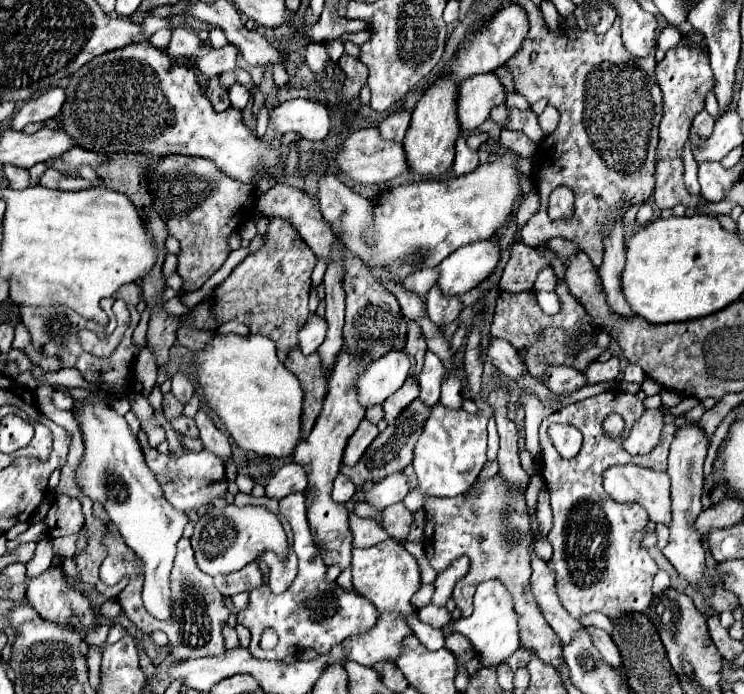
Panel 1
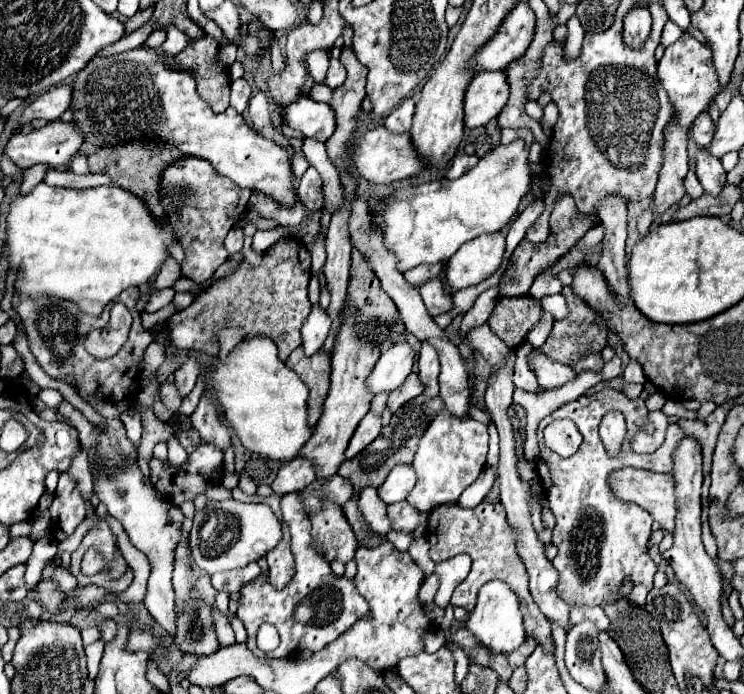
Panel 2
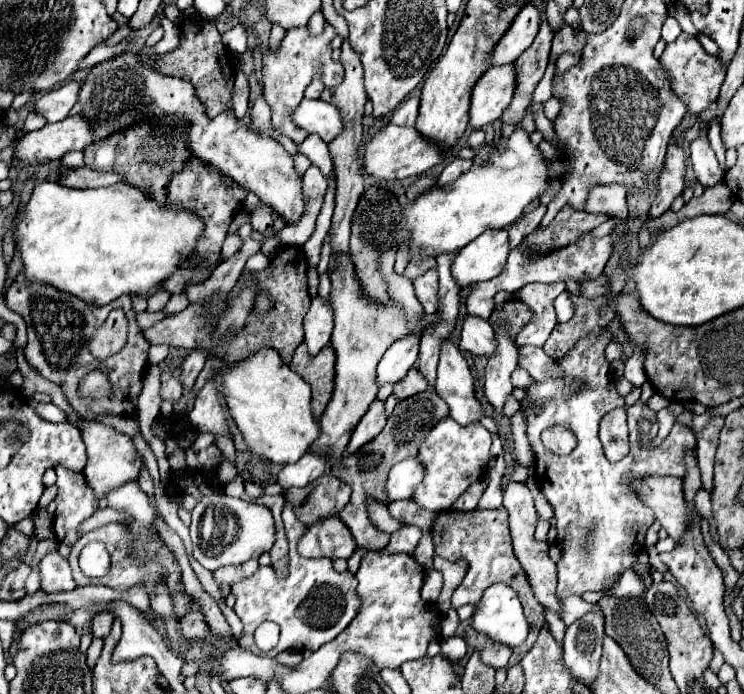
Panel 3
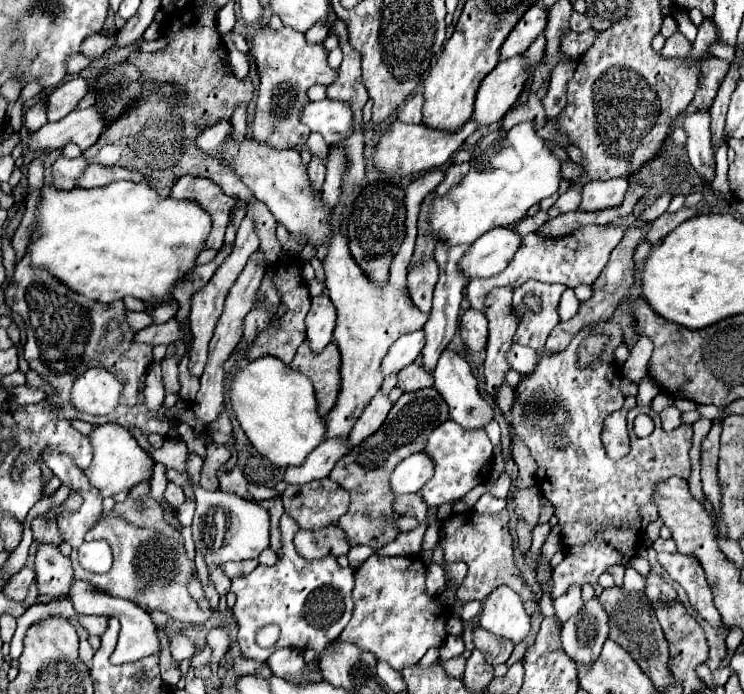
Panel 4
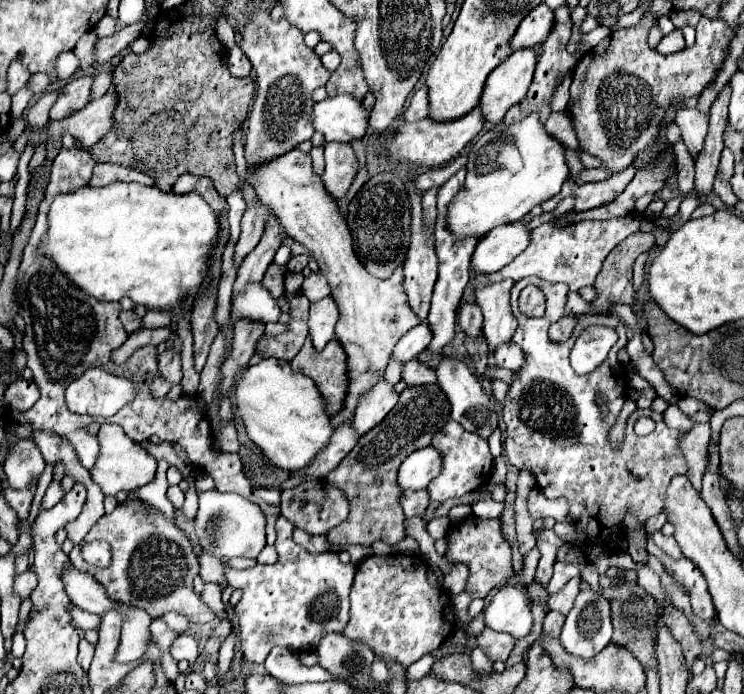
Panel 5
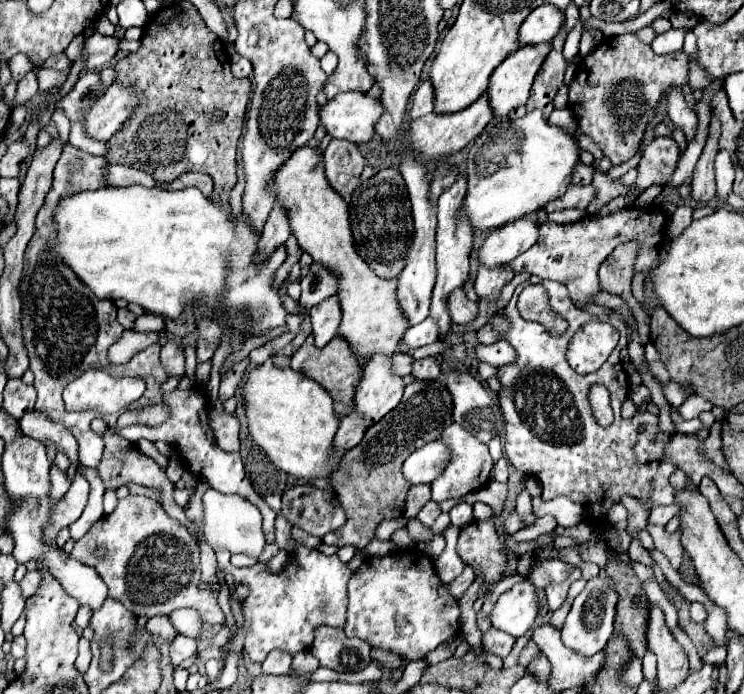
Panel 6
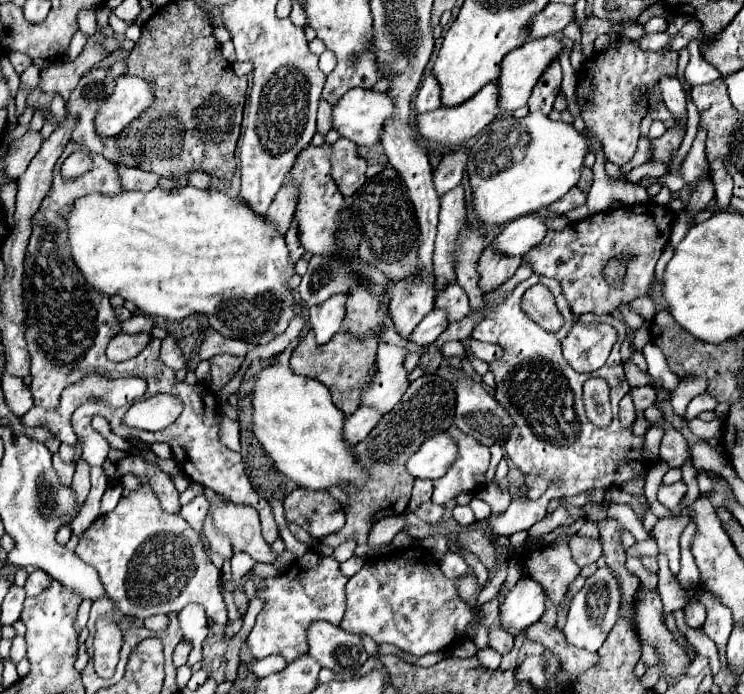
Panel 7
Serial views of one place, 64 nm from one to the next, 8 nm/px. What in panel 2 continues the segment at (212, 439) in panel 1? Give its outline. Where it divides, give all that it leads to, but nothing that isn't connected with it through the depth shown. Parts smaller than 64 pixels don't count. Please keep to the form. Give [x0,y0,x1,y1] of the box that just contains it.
[190,394,230,450]

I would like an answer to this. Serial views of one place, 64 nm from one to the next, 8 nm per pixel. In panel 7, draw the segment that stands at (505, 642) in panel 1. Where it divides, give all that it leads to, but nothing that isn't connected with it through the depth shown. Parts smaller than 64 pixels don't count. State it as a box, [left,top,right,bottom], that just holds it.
[500,576,544,632]

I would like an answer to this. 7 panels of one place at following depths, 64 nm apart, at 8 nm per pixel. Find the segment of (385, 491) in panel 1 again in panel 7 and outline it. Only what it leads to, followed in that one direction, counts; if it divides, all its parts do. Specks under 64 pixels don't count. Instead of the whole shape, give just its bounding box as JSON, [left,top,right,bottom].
[406,432,456,480]

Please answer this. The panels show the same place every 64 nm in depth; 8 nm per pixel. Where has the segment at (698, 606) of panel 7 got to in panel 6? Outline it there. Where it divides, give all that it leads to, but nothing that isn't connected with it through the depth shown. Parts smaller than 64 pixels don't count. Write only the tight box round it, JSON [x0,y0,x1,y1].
[689,602,708,623]

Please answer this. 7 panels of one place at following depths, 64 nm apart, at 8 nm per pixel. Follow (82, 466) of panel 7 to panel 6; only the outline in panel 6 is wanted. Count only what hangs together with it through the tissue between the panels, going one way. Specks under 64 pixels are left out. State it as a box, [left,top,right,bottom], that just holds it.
[44,474,88,548]

